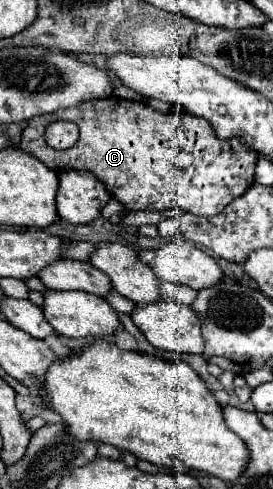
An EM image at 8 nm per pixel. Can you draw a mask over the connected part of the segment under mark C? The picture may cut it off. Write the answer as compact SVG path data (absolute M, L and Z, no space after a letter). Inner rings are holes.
M119 97L93 99L87 103L79 103L77 107L67 107L37 117L23 129L19 147L35 155L41 163L45 163L53 171L67 171L67 169L91 171L105 185L109 195L117 199L121 205L125 205L129 211L183 209L203 217L221 213L233 199L243 195L255 181L255 165L257 165L257 153L251 151L249 145L241 143L239 137L219 139L211 123L207 123L201 117L191 115L182 109L161 113L153 111L145 103L127 101ZM57 119L71 121L79 127L77 143L63 151L49 147L45 141L45 127Z

